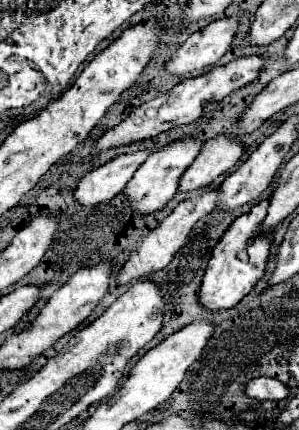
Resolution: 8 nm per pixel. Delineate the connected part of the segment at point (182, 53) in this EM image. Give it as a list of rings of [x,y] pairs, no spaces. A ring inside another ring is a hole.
[[[224,17],[206,25],[200,31],[192,33],[164,63],[166,71],[172,75],[188,75],[204,67],[214,65],[230,47],[238,29],[236,17]]]

